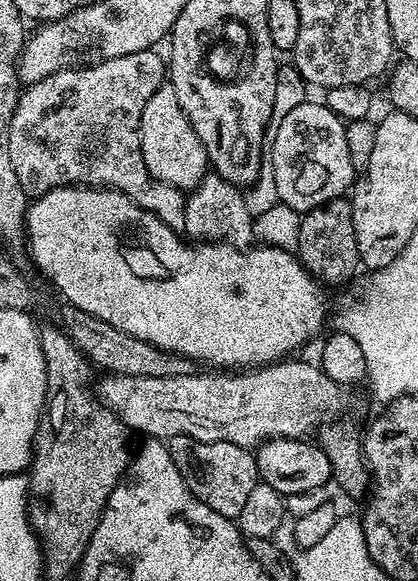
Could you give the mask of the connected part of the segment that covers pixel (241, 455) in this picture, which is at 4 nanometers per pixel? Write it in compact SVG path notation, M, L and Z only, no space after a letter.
M171 437L167 446L175 469L179 469L191 493L195 493L203 505L211 505L215 513L223 513L223 517L236 521L239 513L243 513L251 489L259 482L256 454L250 448L231 445L227 441L195 441L195 437Z

